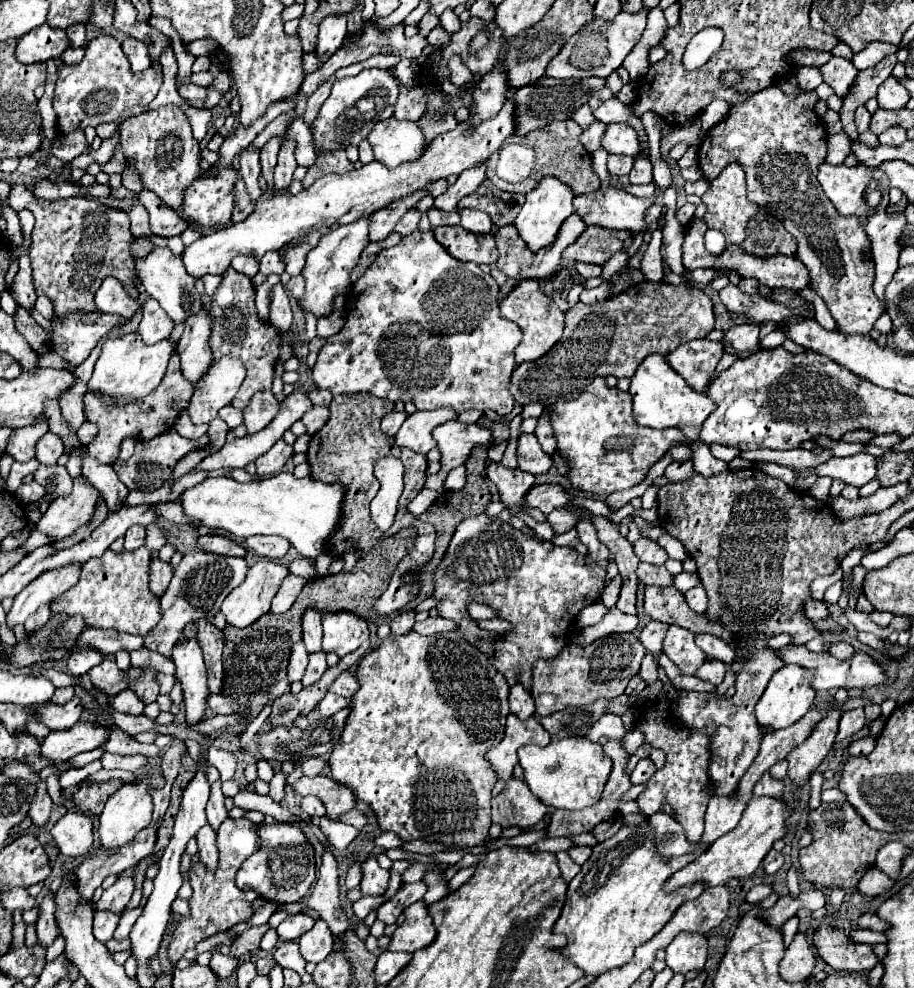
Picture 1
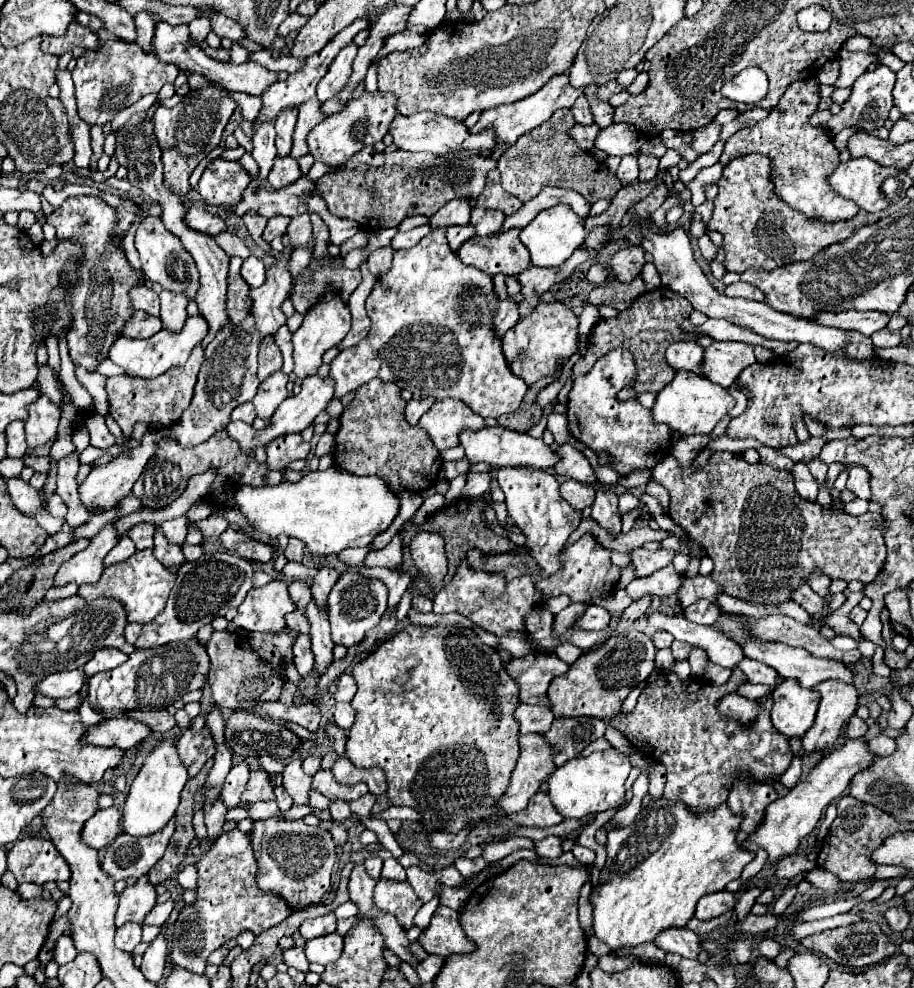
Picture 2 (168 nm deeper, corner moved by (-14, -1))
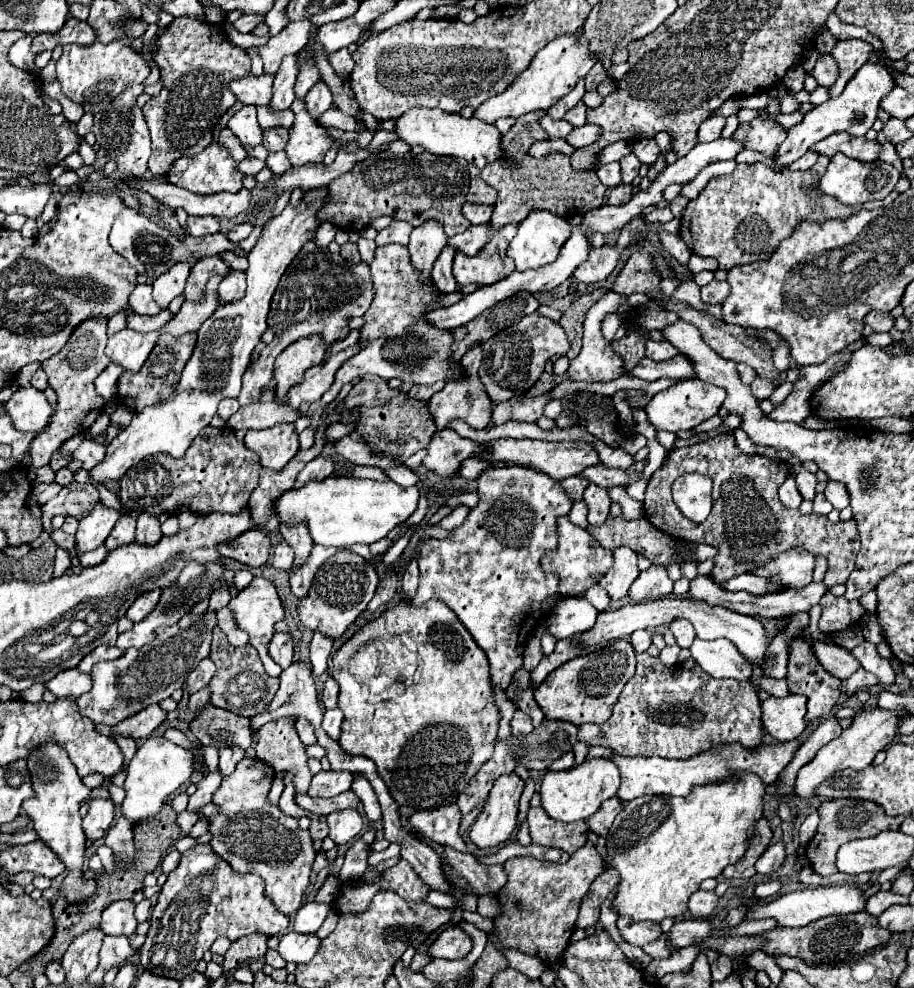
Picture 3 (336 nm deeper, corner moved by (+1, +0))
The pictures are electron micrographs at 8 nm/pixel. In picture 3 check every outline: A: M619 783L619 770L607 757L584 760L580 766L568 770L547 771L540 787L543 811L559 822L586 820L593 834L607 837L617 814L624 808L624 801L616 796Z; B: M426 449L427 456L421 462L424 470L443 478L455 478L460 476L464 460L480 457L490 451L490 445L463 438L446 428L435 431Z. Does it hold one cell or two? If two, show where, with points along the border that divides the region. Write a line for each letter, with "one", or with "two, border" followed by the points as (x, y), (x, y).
A: two, border (615, 796), (613, 795), (608, 798), (591, 816), (585, 819)
B: one

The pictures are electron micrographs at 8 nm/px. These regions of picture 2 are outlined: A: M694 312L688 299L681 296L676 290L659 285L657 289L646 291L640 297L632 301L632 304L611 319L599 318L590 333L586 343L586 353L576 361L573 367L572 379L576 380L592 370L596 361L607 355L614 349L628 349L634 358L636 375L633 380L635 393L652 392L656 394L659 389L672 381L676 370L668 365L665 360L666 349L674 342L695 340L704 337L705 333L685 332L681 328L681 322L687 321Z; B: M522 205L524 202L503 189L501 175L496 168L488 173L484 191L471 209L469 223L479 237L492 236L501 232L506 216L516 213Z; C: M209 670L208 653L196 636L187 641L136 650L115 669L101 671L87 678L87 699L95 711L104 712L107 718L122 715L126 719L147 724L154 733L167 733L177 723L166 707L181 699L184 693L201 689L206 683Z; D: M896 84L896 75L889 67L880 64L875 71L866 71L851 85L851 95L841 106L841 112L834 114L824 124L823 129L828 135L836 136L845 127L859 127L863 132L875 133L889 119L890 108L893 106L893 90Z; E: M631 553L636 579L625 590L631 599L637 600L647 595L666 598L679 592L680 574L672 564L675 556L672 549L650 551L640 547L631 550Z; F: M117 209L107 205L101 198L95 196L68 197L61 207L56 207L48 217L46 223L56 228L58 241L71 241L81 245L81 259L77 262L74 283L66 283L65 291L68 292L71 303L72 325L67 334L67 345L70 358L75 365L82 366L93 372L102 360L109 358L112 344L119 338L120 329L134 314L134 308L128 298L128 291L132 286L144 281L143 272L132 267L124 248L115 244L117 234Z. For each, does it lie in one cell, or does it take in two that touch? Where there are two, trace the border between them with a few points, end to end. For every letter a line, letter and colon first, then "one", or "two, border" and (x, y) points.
A: one
B: two, border (474, 207), (498, 209), (506, 215)
C: two, border (165, 709), (132, 708), (122, 715)
D: one
E: two, border (671, 564), (664, 565), (650, 574), (635, 577)
F: one

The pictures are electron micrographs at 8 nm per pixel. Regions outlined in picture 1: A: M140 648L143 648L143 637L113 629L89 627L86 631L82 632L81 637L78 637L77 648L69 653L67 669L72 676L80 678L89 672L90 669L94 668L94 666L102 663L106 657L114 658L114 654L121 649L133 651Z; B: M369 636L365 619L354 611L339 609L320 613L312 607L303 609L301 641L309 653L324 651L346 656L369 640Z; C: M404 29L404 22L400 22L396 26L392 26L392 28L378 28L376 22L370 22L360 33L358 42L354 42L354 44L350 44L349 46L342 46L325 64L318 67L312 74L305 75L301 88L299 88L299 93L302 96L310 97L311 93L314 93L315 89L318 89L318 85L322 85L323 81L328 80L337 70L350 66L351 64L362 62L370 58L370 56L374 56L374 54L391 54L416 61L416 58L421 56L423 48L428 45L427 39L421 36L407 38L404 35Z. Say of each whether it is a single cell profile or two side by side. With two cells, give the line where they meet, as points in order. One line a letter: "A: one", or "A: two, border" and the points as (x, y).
A: two, border (77, 648), (79, 646), (88, 646), (101, 651), (107, 656)
B: two, border (321, 613), (321, 647), (323, 650)
C: one

